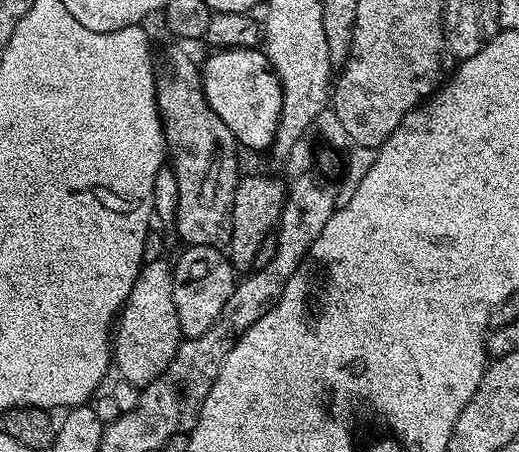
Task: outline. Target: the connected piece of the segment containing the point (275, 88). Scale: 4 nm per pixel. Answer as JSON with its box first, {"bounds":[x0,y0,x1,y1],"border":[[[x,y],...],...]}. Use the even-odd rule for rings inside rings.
{"bounds":[202,49,282,150],"border":[[[217,49],[205,60],[204,66],[202,62],[202,81],[210,108],[218,112],[218,120],[234,132],[241,147],[264,150],[275,143],[282,112],[282,88],[263,49]]]}

